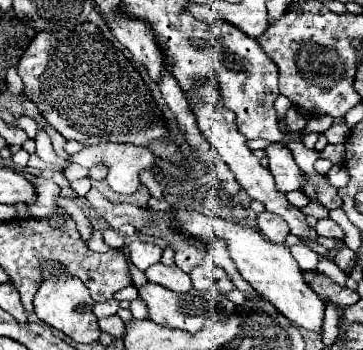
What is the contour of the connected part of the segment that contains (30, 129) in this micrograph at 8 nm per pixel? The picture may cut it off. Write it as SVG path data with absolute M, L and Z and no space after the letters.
M23 115L16 121L16 125L17 127L25 130L29 139L36 139L37 124L33 119Z

